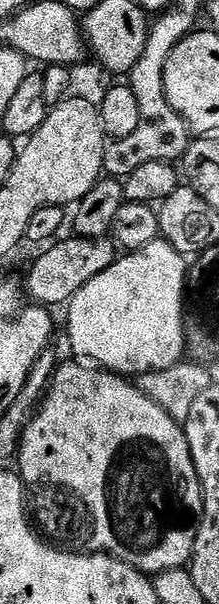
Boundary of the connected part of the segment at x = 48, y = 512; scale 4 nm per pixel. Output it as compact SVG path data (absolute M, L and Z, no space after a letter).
M63 363L55 370L55 376L39 402L35 416L25 426L23 437L19 443L17 472L23 478L23 487L29 494L29 501L33 506L33 517L37 525L37 520L39 520L40 526L38 525L38 528L44 534L47 532L48 535L46 534L46 536L52 542L58 543L68 550L88 555L106 553L107 556L115 557L118 561L124 561L127 565L131 565L139 572L148 575L169 571L170 569L184 568L191 560L191 552L195 546L195 531L199 528L199 518L203 516L203 492L193 463L193 455L189 451L184 426L173 420L161 407L157 407L157 403L153 403L153 399L149 399L142 393L138 384L131 382L130 385L127 382L130 380L126 376L104 371L99 367L88 367L83 363L75 364L79 365Z

